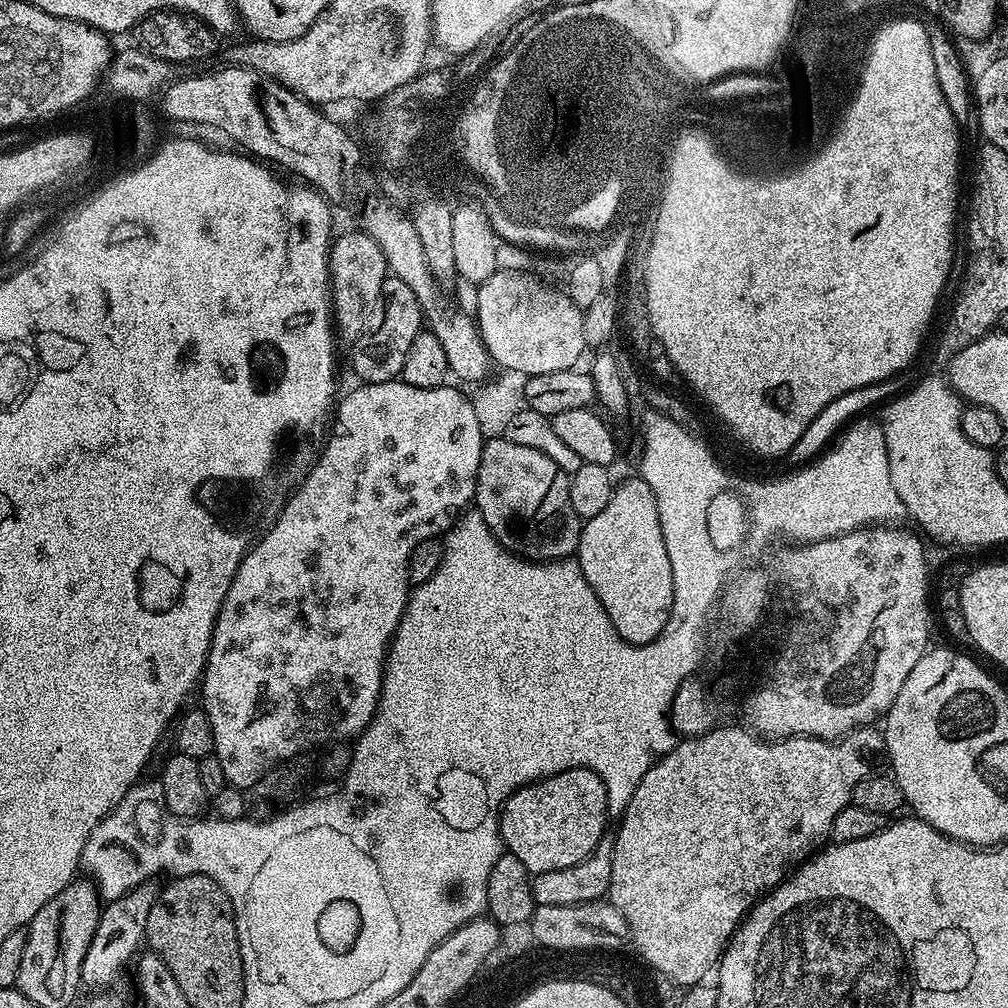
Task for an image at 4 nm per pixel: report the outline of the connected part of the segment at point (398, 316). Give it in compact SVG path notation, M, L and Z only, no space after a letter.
M389 275L384 281L384 317L382 326L374 330L374 334L363 336L351 345L352 368L356 371L356 380L365 384L377 384L387 380L395 380L406 366L406 354L410 350L414 338L422 330L422 313L418 298L414 298L414 290L406 286L396 276Z

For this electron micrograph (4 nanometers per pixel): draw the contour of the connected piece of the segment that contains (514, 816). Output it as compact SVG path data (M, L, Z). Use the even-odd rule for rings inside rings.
M571 768L562 774L554 774L547 776L545 780L537 780L534 784L526 784L517 792L512 793L504 802L503 808L500 809L500 837L504 839L504 847L506 852L518 858L522 862L526 871L530 874L538 872L549 872L550 870L566 870L570 866L574 866L578 862L582 862L587 858L598 842L606 835L604 823L609 823L610 817L608 815L608 787L602 782L602 778L598 774L594 774L594 770L589 768Z

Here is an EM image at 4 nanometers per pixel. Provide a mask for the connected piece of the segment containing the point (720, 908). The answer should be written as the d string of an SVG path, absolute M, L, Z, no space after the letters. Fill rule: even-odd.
M717 726L710 732L700 736L689 736L681 739L664 756L659 757L650 770L638 782L638 790L634 790L634 798L626 806L624 815L619 817L620 829L614 832L613 865L608 883L607 899L626 918L629 930L636 933L636 940L651 965L662 968L678 980L696 980L697 977L708 976L719 965L725 947L732 938L732 933L740 926L741 920L757 900L772 891L781 880L785 879L797 866L804 863L813 854L825 847L831 837L834 818L838 818L838 810L852 803L854 786L862 782L862 778L870 775L873 769L885 767L888 748L884 744L883 731L875 727L855 728L846 736L834 740L819 740L813 736L785 736L783 738L761 738L747 727L723 728Z

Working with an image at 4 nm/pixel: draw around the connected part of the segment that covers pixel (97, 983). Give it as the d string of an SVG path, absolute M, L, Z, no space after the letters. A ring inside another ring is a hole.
M155 879L134 886L122 898L107 901L100 909L98 926L90 946L86 946L86 958L82 958L80 983L88 990L108 990L120 976L124 967L133 963L134 957L141 951L144 939L144 924L152 909L152 903L160 897L161 885Z

